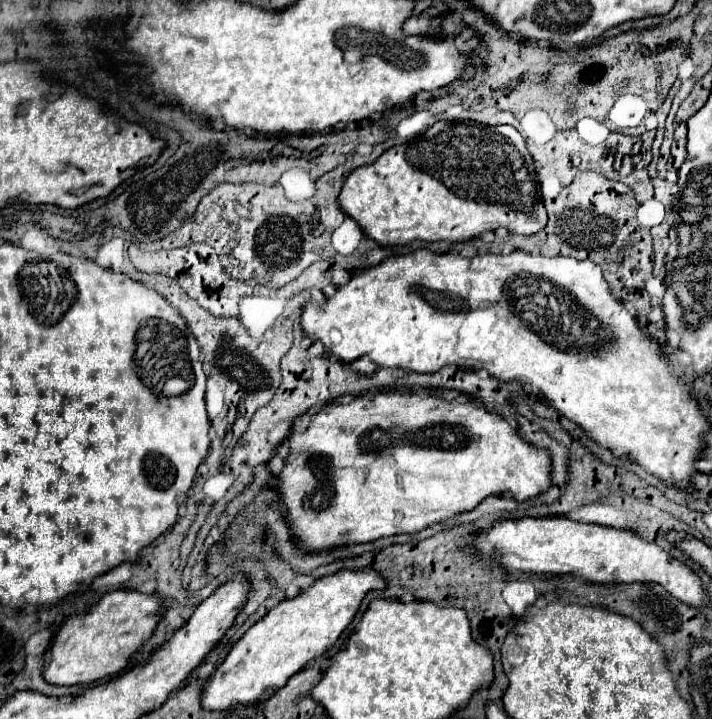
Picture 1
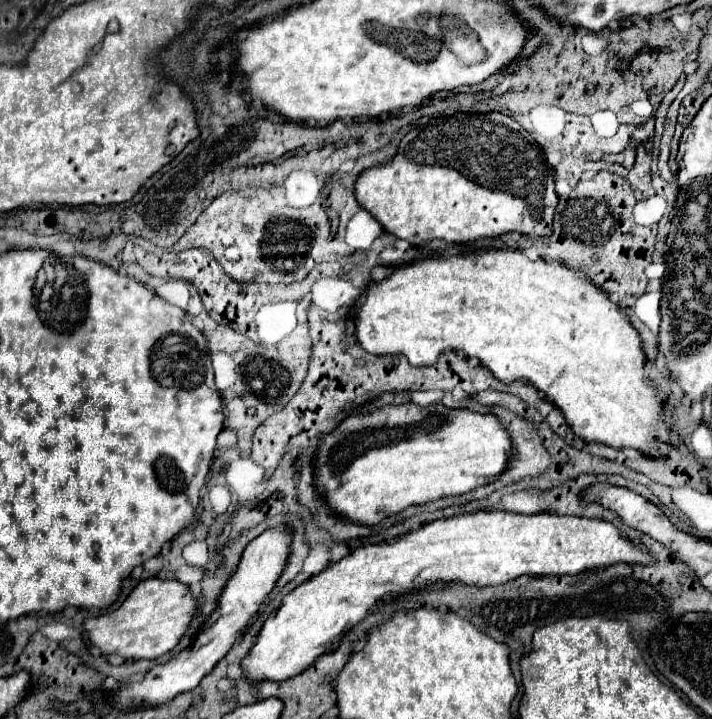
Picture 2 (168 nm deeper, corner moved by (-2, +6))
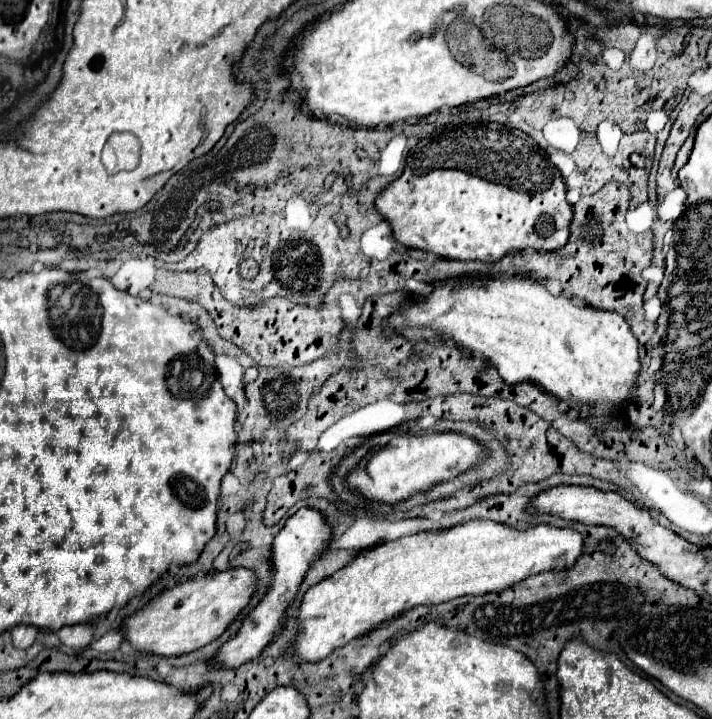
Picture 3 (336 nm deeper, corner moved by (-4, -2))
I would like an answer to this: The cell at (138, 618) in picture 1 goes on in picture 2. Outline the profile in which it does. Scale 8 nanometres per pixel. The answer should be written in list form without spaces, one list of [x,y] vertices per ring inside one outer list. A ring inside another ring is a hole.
[[[147,578],[133,588],[117,610],[85,620],[85,640],[95,646],[101,656],[117,654],[125,660],[155,660],[177,646],[195,614],[195,604],[187,584],[179,580]]]

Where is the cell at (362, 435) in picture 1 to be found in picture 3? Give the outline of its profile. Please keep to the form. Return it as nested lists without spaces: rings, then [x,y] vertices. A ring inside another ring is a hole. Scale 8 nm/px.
[[[441,432],[429,436],[399,436],[395,434],[391,442],[381,450],[371,450],[365,460],[349,474],[349,486],[359,490],[365,498],[377,502],[401,502],[419,490],[429,490],[431,484],[439,484],[449,480],[467,468],[471,468],[479,456],[483,454],[483,446],[457,432]]]

